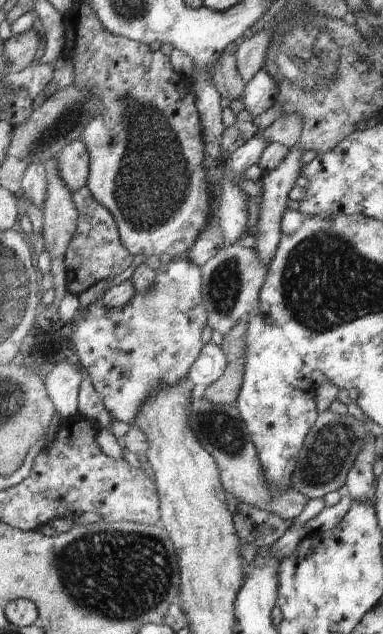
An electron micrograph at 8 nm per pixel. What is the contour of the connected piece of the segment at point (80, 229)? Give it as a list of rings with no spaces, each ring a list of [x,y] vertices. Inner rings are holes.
[[[85,186],[72,193],[72,200],[78,211],[78,224],[64,255],[67,268],[67,289],[79,296],[101,279],[111,279],[123,273],[134,261],[132,253],[121,243],[114,217],[103,207]]]

